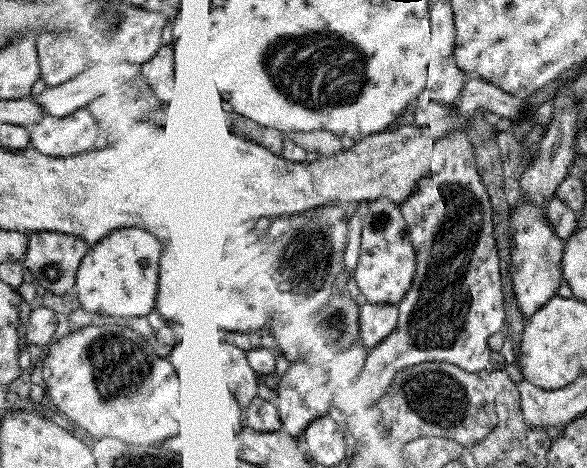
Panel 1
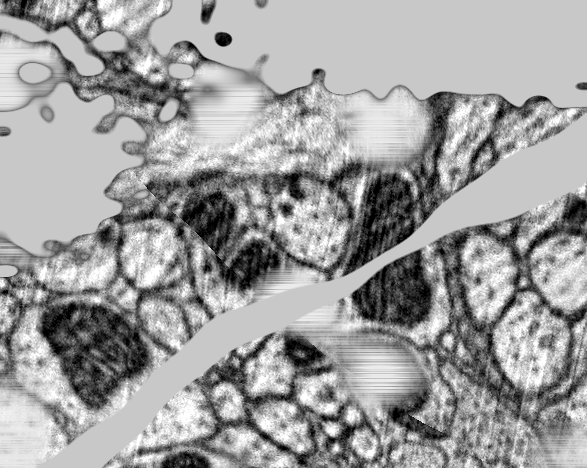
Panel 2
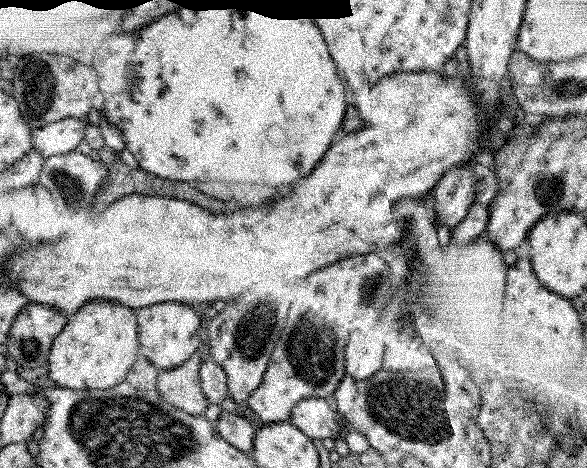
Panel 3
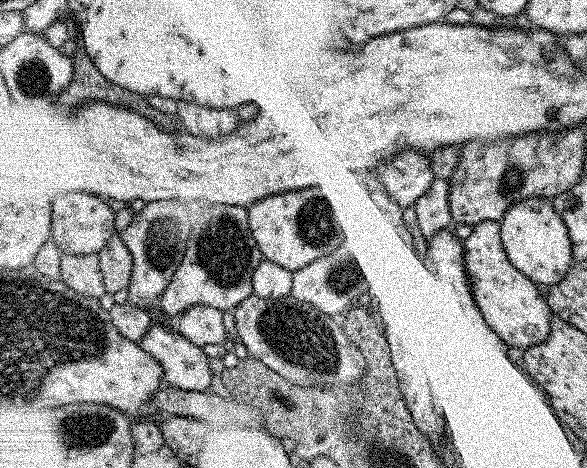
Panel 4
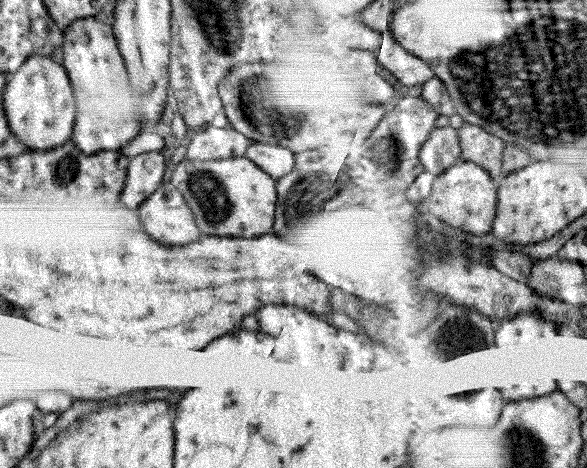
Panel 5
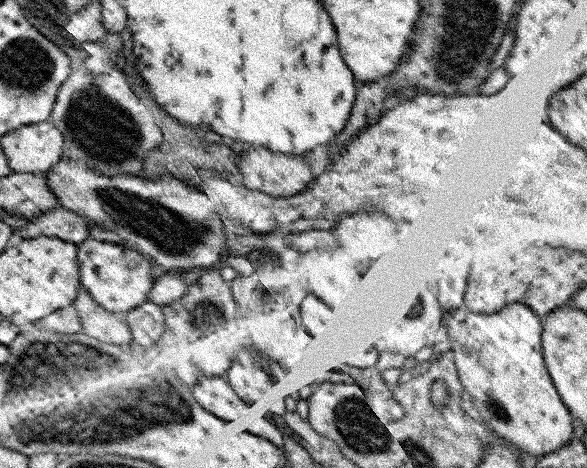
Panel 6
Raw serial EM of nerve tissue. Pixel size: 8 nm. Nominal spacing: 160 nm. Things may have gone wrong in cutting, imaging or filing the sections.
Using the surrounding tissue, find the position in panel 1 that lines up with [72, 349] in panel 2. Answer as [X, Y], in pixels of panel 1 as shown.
[95, 373]

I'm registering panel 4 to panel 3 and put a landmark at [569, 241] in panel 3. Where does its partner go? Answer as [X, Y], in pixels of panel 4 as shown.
[540, 218]

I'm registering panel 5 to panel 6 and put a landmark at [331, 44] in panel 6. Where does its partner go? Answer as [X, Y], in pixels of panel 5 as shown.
[188, 448]

